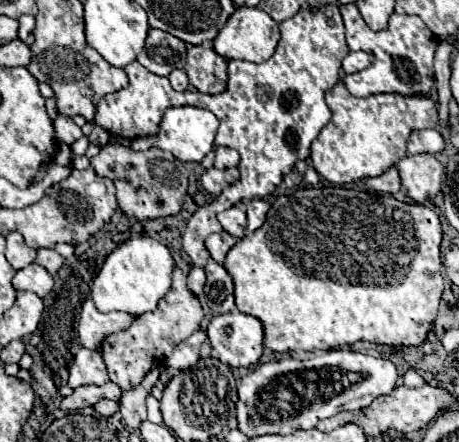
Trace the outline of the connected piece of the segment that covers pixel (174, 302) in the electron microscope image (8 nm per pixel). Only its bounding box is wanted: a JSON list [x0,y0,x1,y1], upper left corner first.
[101,269,203,391]

